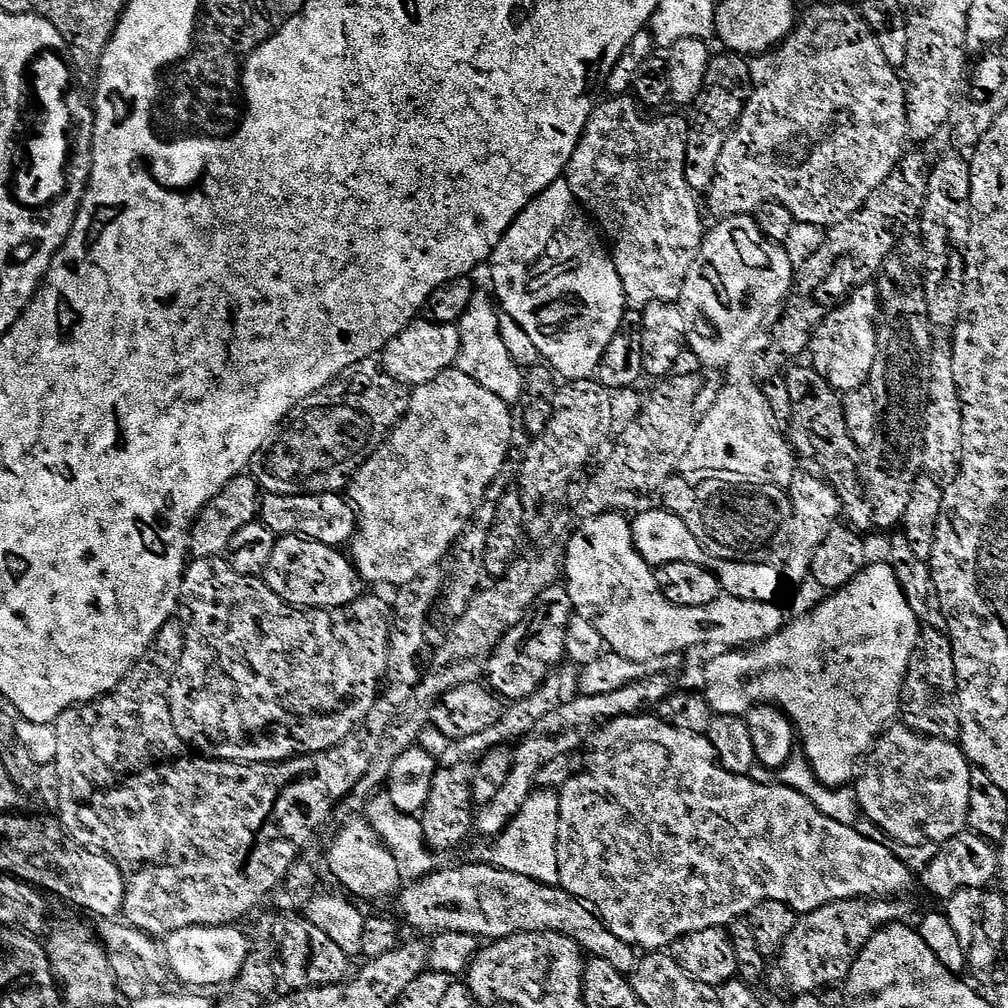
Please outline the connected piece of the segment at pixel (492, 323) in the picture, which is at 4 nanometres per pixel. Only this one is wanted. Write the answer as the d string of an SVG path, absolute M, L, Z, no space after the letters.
M477 290L466 314L460 320L460 356L455 367L462 374L474 378L478 386L486 386L490 394L498 394L502 402L516 406L521 403L524 394L525 373L516 365L514 358L510 358L510 350L506 348L500 333L500 312L493 297L485 292Z

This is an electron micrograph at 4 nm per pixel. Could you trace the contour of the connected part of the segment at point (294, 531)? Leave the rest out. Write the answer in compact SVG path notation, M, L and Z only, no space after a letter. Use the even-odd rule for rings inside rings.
M339 492L322 494L286 494L267 493L260 502L259 523L266 525L277 537L305 536L307 540L322 542L331 548L351 545L358 532L358 517L351 500Z

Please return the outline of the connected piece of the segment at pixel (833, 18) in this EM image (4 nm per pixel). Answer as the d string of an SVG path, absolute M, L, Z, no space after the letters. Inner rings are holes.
M816 4L808 13L799 17L795 29L788 39L782 41L778 47L765 52L751 61L752 65L752 95L748 98L748 105L740 120L728 136L726 146L722 146L722 158L718 158L718 170L711 188L706 193L706 208L716 215L716 218L727 218L730 216L746 216L755 213L756 209L763 204L781 204L794 214L794 218L801 225L817 224L821 230L831 225L841 223L848 216L859 211L864 203L878 190L888 179L892 177L906 148L904 143L909 143L908 132L908 98L906 95L906 84L901 73L891 68L882 54L882 50L876 41L875 32L871 32L863 15L856 12L848 4Z

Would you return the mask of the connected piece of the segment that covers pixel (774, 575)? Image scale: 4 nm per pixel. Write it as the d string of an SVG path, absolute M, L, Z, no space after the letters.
M657 506L649 512L640 512L632 520L632 537L638 554L654 570L670 562L694 562L708 568L718 578L723 595L738 599L775 601L782 585L782 572L775 563L759 564L758 562L734 562L708 555L708 551L694 538L694 533L674 513Z

